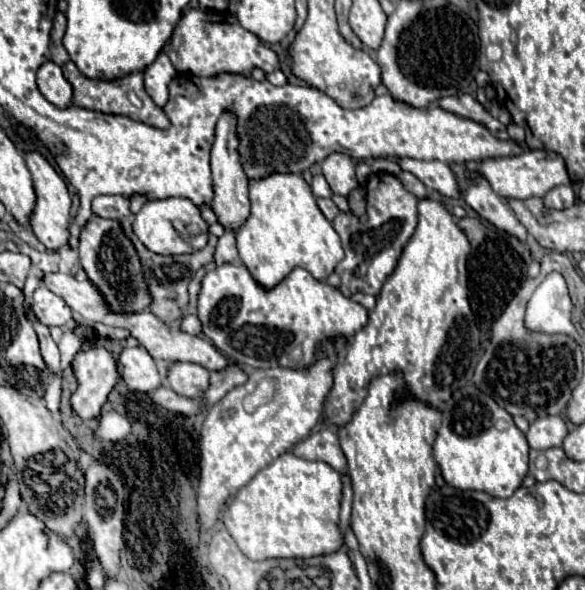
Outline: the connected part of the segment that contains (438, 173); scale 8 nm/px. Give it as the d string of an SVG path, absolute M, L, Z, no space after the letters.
M401 157L401 159L397 159L397 163L403 171L413 173L427 189L435 189L447 197L459 197L457 179L453 177L447 163L419 161L419 159L409 159L409 157Z

